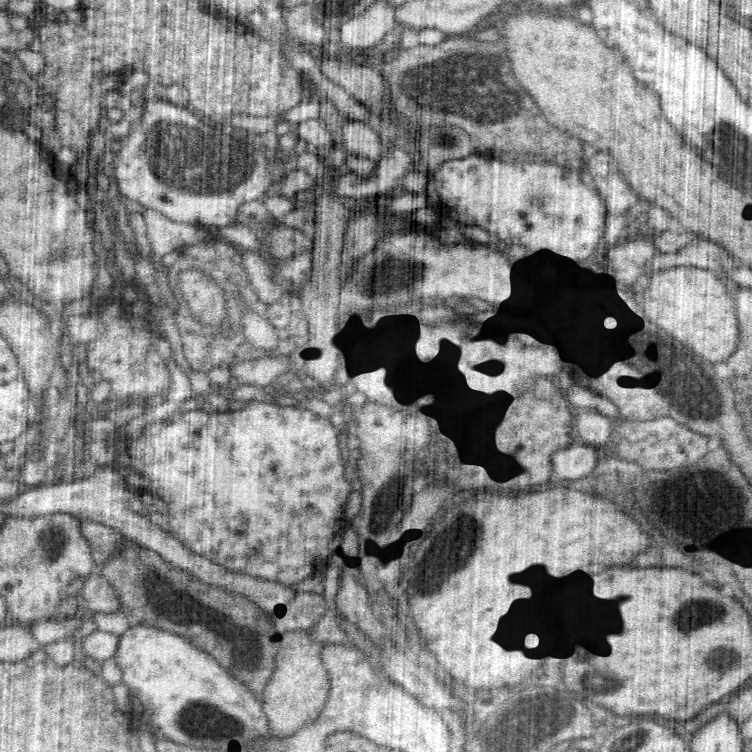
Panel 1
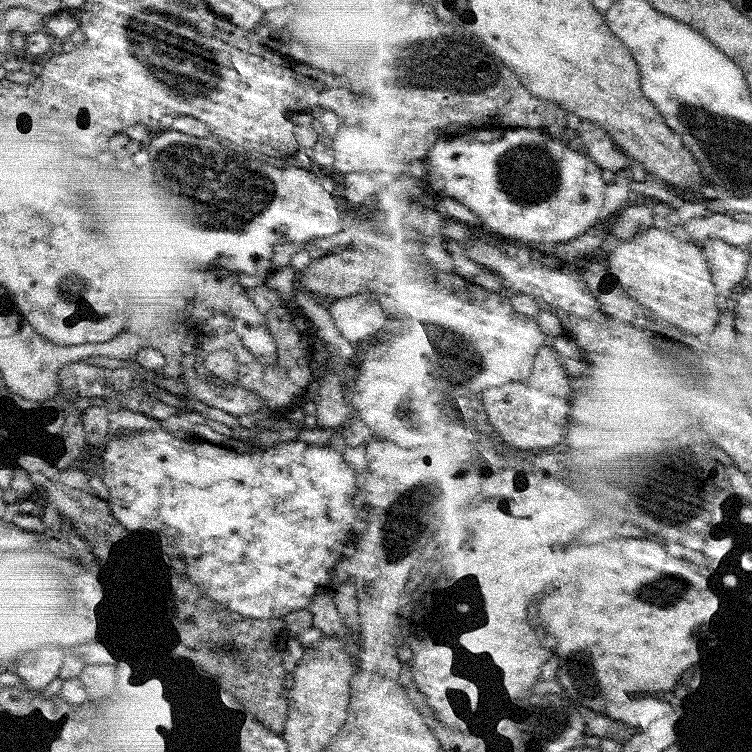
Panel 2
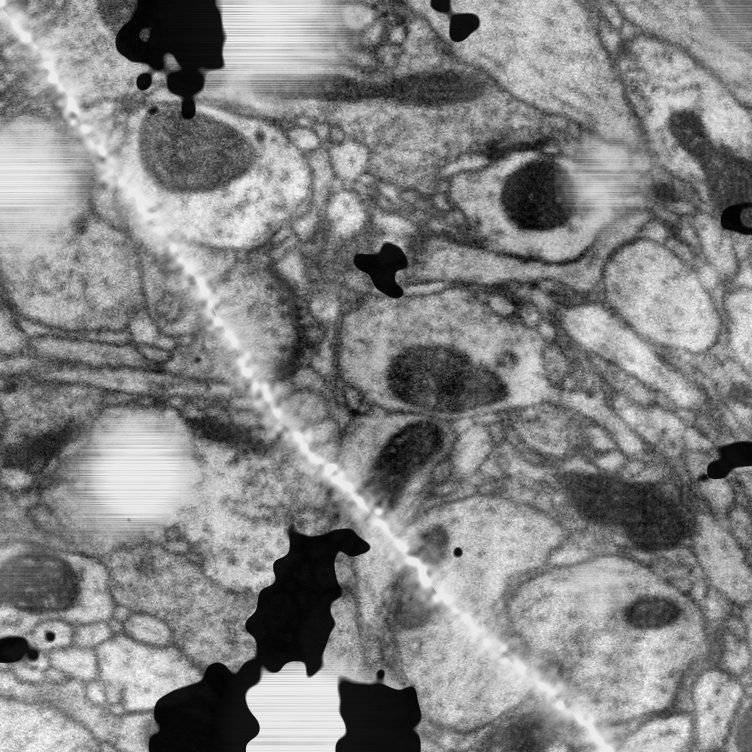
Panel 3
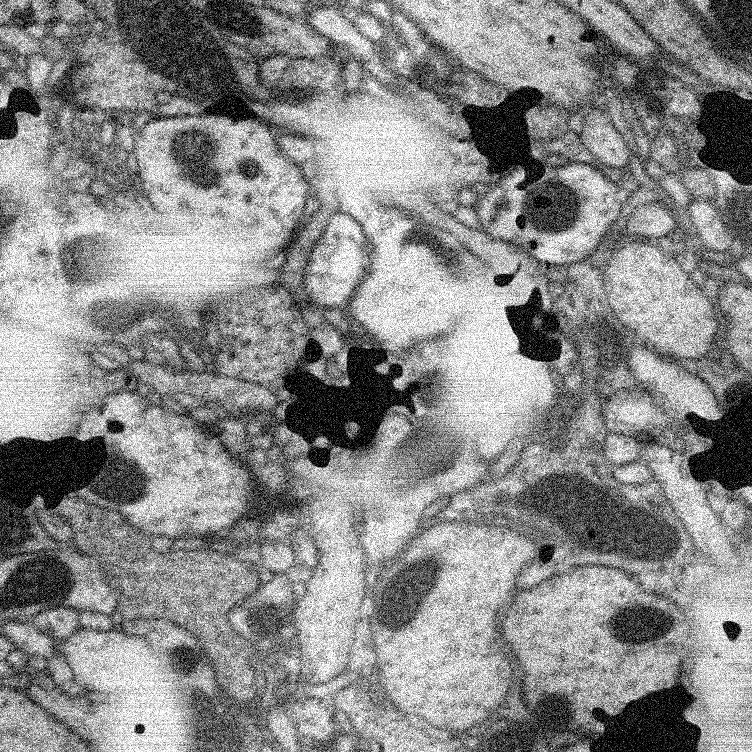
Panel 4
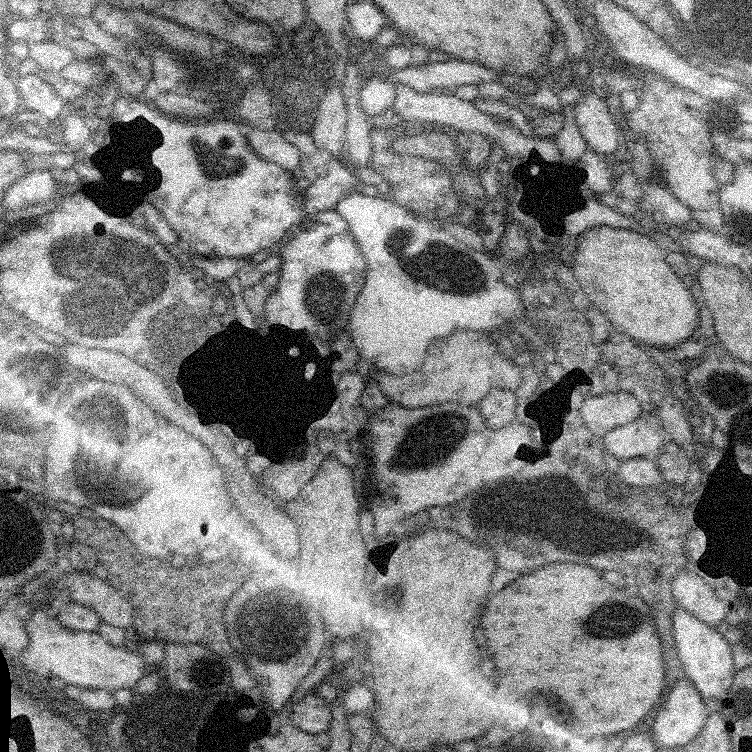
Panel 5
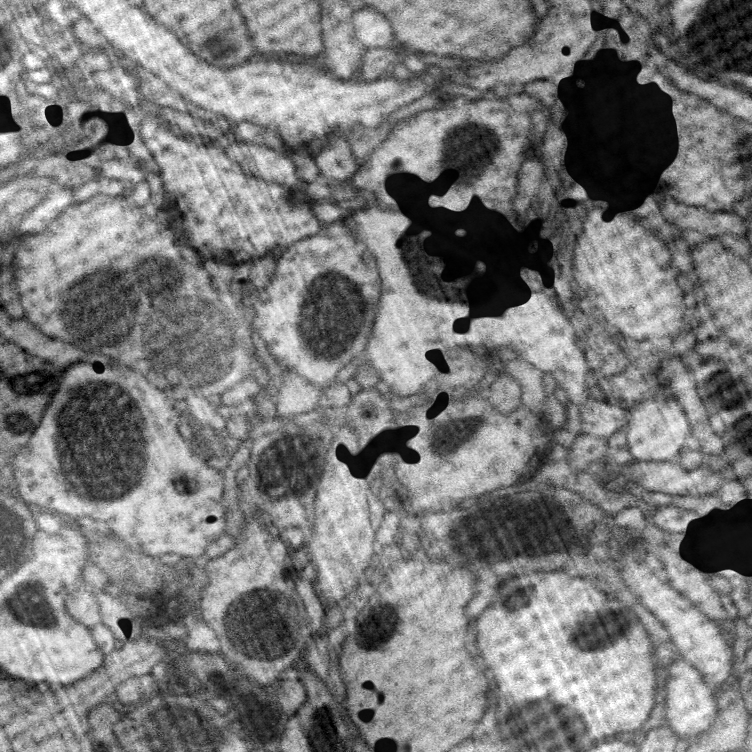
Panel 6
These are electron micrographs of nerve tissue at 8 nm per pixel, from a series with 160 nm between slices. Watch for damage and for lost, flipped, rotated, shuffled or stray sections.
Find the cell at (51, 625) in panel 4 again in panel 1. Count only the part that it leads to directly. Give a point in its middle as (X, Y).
(9, 642)

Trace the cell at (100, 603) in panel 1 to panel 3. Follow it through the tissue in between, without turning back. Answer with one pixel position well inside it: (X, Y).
(143, 627)

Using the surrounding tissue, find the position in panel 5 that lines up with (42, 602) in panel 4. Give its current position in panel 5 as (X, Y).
(50, 607)

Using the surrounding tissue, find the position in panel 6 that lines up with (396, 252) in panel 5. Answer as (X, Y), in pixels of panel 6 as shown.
(404, 257)

